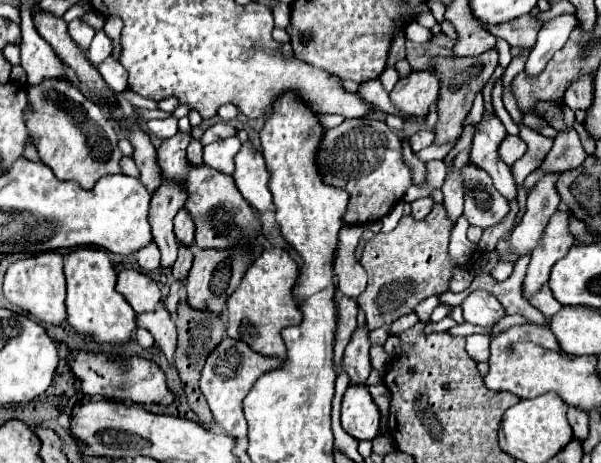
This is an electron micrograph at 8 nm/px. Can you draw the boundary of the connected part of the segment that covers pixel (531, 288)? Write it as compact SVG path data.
M562 207L552 215L548 227L544 229L540 245L532 253L524 287L522 287L522 295L526 301L530 301L530 297L534 297L542 289L542 285L550 277L552 265L558 259L562 259L574 243L576 241L568 231L568 209Z

